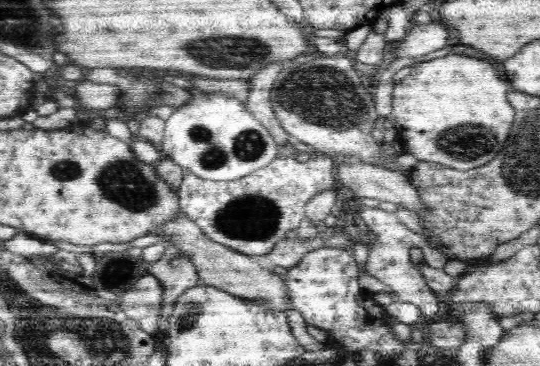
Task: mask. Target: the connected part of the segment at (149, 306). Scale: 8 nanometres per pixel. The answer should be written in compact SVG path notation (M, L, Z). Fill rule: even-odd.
M142 276L132 288L119 296L118 303L126 316L140 323L142 330L157 336L164 291L155 276Z

